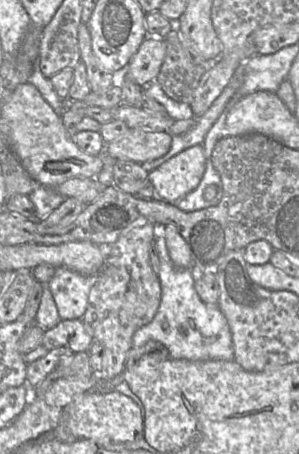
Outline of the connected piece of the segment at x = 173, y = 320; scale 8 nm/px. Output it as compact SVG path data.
M155 229L155 236L152 247L159 257L157 274L161 284L161 301L153 319L134 333L132 347L154 340L174 359L233 360L232 333L226 317L217 303L209 304L201 300L194 288L195 277L189 269L174 266L168 254L164 230Z

